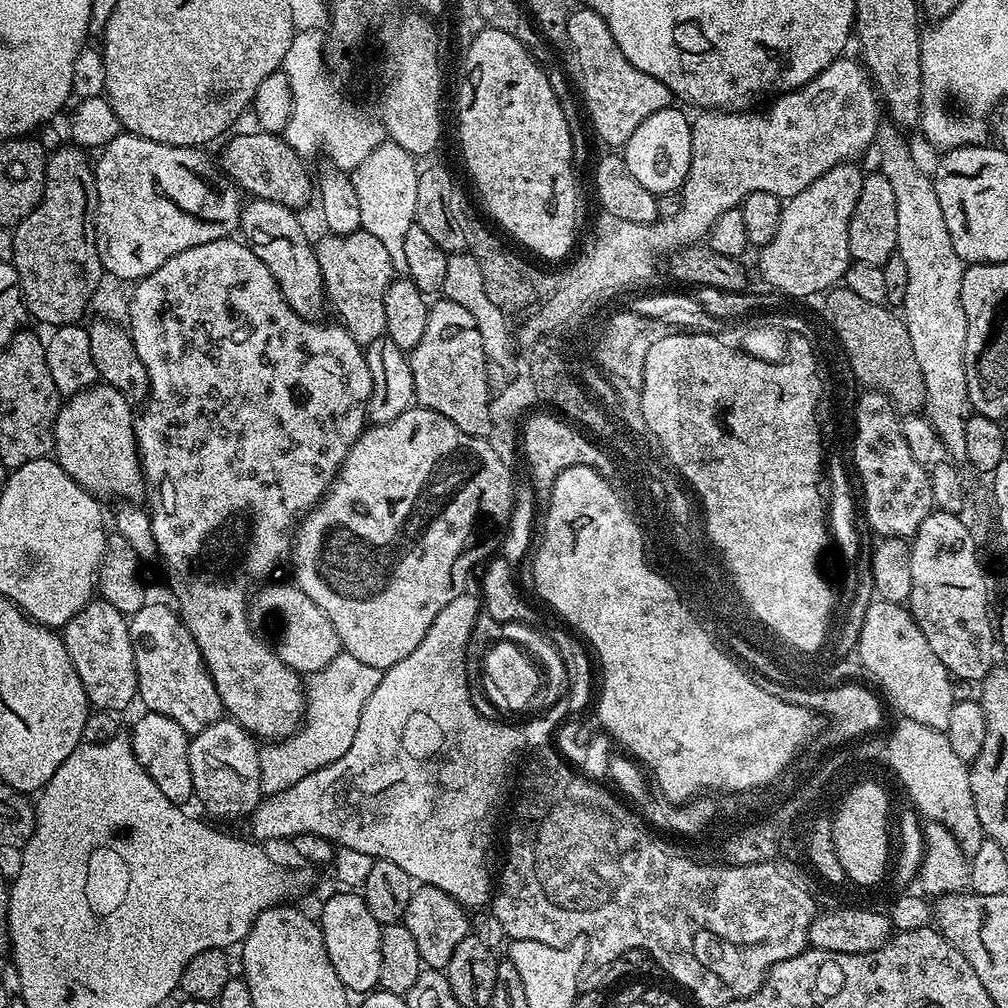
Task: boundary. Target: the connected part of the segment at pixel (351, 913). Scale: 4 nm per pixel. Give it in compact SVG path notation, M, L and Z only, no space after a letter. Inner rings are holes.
M336 890L332 897L320 908L318 923L334 966L334 974L347 988L349 993L367 994L380 983L378 973L382 970L382 942L380 930L382 925L376 921L374 914L366 906L363 895L356 890Z

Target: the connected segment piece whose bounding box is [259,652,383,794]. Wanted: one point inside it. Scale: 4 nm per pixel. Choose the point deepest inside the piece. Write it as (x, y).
(334, 697)

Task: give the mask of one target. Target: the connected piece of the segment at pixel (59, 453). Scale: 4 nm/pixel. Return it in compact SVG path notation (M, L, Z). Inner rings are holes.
M97 382L61 403L52 442L56 463L93 496L121 496L121 501L132 502L140 491L145 491L144 471L140 468L140 452L136 448L133 405L109 384Z

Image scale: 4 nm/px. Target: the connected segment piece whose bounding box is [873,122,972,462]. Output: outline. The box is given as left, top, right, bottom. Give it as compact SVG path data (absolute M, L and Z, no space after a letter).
M882 122L873 140L878 150L879 171L893 187L898 211L896 252L906 263L909 275L902 318L926 386L925 415L939 434L943 449L953 456L949 457L953 461L964 462L967 461L967 420L972 415L964 368L968 323L965 307L962 306L961 288L965 265L950 241L931 175L924 173L912 158L903 136L903 131L897 126Z

